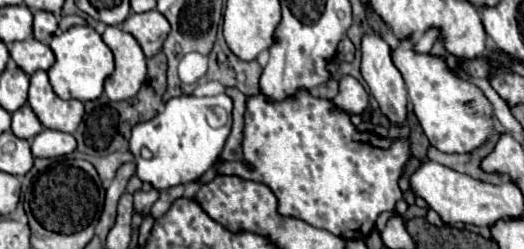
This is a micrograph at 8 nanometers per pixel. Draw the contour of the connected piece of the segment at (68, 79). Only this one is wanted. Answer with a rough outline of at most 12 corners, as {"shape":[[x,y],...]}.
{"shape":[[91,27],[49,43],[47,71],[61,99],[93,101],[113,71],[111,49]]}

